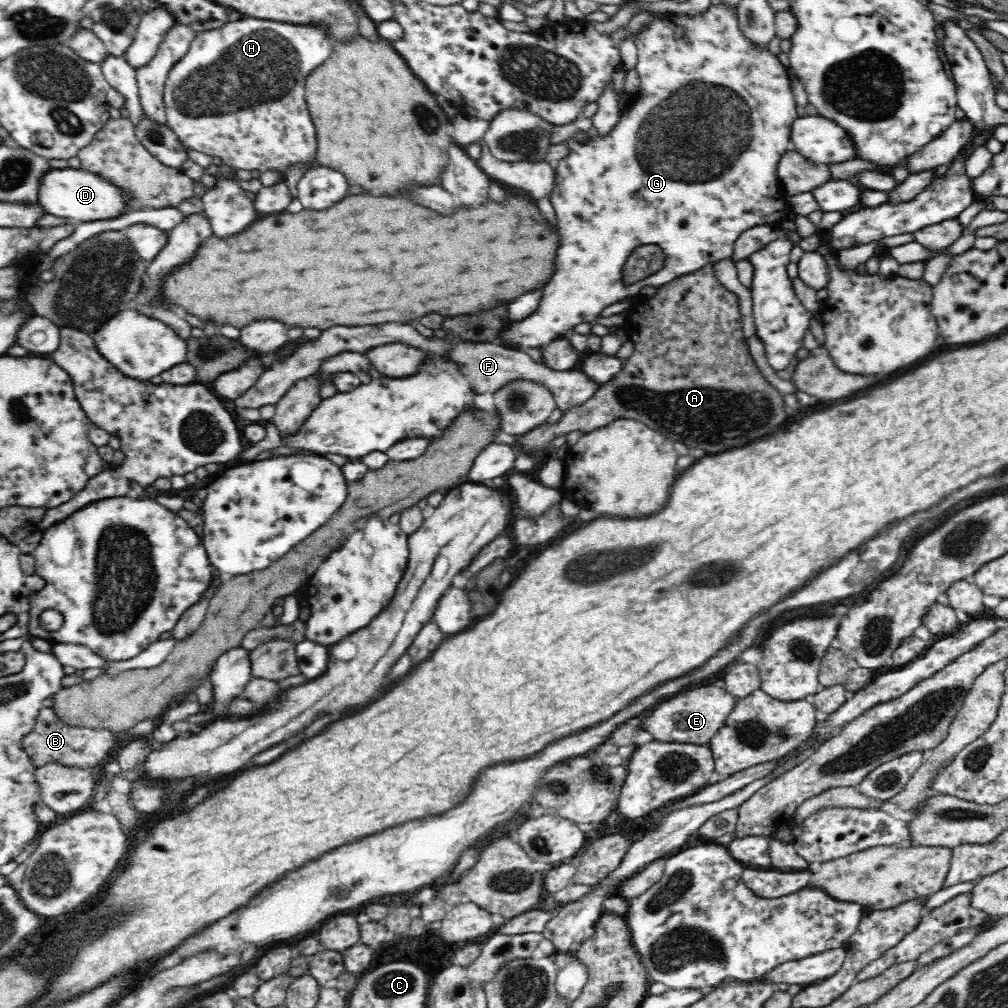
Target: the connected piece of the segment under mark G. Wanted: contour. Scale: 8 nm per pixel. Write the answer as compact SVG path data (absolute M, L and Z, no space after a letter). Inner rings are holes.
M721 1L720 4L712 4L704 12L686 12L682 4L678 4L678 8L662 8L662 12L653 12L651 19L631 38L638 48L635 69L640 77L640 88L628 99L628 109L621 112L618 124L611 128L607 136L598 136L595 140L584 143L570 138L570 154L558 160L554 166L555 182L549 199L556 210L558 228L562 232L562 248L558 250L558 272L554 272L552 280L542 288L536 310L522 320L508 320L496 336L493 342L507 350L540 349L557 336L567 334L578 324L597 319L607 307L638 296L638 292L645 286L657 287L678 276L695 272L708 262L716 263L721 258L732 257L734 245L742 232L756 225L777 225L792 212L787 204L787 195L777 182L775 168L782 153L791 149L789 128L798 117L795 109L797 105L792 97L786 68L782 66L778 56L770 52L768 46L756 45L744 35L738 23L738 7L734 3Z

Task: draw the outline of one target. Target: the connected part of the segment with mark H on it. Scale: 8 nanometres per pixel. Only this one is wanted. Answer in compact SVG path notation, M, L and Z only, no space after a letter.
M242 18L236 22L225 22L224 26L214 28L214 30L203 30L196 33L196 38L192 40L186 54L181 56L168 70L166 80L163 82L163 108L165 108L165 116L167 117L167 126L178 136L178 138L186 146L192 150L203 152L208 156L220 157L225 167L230 166L239 170L240 174L246 175L251 170L265 172L266 170L277 170L283 177L290 166L298 164L298 162L312 162L315 156L316 138L314 138L314 126L312 120L306 112L306 102L302 100L304 96L304 88L302 88L302 74L310 72L310 68L314 68L314 64L320 64L326 56L330 56L330 30L320 26L320 24L294 24L290 22L276 22L276 20L254 20L250 22L250 18Z

